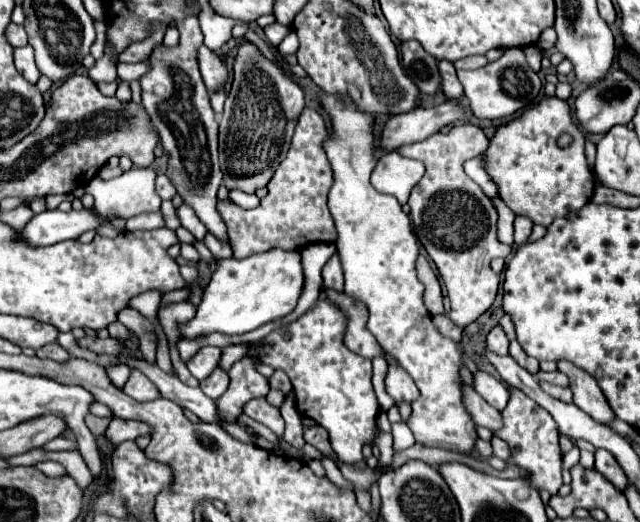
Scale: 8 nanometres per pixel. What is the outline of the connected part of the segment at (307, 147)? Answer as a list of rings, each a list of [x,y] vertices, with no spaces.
[[[303,109],[289,153],[267,183],[269,193],[261,199],[261,203],[255,209],[241,209],[229,199],[217,203],[217,211],[227,225],[227,241],[233,249],[233,255],[242,255],[243,259],[273,247],[291,251],[317,241],[331,243],[337,237],[333,217],[327,207],[327,191],[331,189],[333,175],[329,159],[323,151],[325,139],[327,127],[323,117],[315,109]]]

